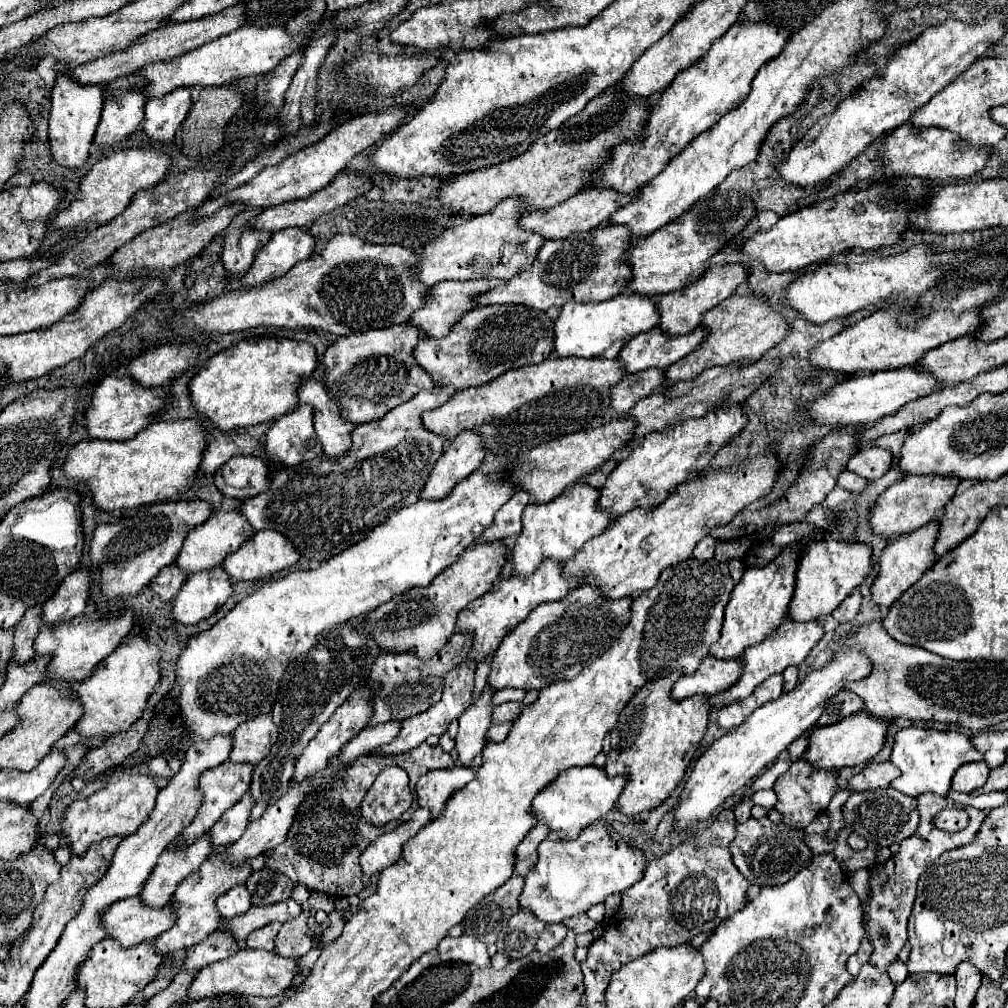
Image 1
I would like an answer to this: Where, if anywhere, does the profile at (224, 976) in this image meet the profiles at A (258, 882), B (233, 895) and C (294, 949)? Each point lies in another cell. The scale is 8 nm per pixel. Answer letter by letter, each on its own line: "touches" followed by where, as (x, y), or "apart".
A: apart
B: apart
C: touches (284, 956)

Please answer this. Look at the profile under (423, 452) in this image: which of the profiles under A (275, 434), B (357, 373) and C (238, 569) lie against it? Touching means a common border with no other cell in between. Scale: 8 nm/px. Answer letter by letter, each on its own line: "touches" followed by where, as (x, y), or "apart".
A: touches (298, 463)
B: touches (395, 406)
C: touches (283, 535)

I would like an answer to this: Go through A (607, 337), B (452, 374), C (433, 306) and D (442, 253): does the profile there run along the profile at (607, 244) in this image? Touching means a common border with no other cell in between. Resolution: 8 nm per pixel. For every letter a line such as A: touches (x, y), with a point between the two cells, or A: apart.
A: touches (593, 302)
B: touches (513, 303)
C: touches (486, 291)
D: touches (531, 264)

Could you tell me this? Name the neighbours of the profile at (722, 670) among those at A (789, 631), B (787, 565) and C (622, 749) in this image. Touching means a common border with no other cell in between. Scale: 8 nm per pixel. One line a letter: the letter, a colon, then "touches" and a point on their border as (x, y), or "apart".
A: touches (734, 681)
B: touches (722, 658)
C: touches (684, 697)

